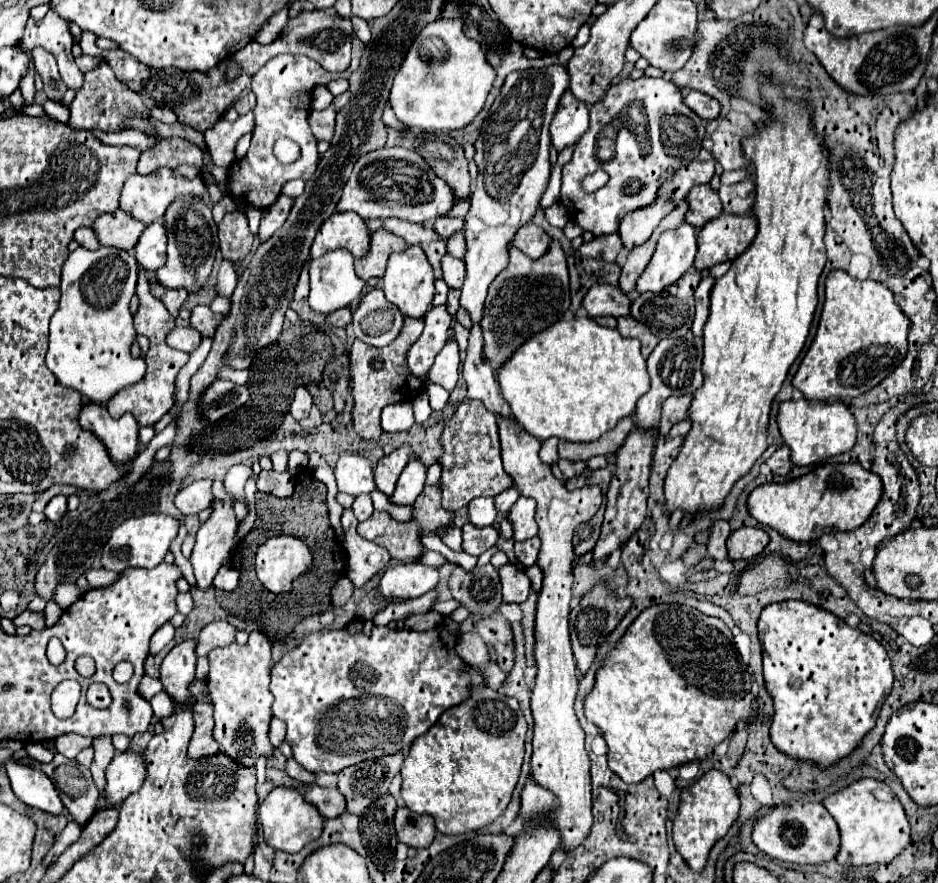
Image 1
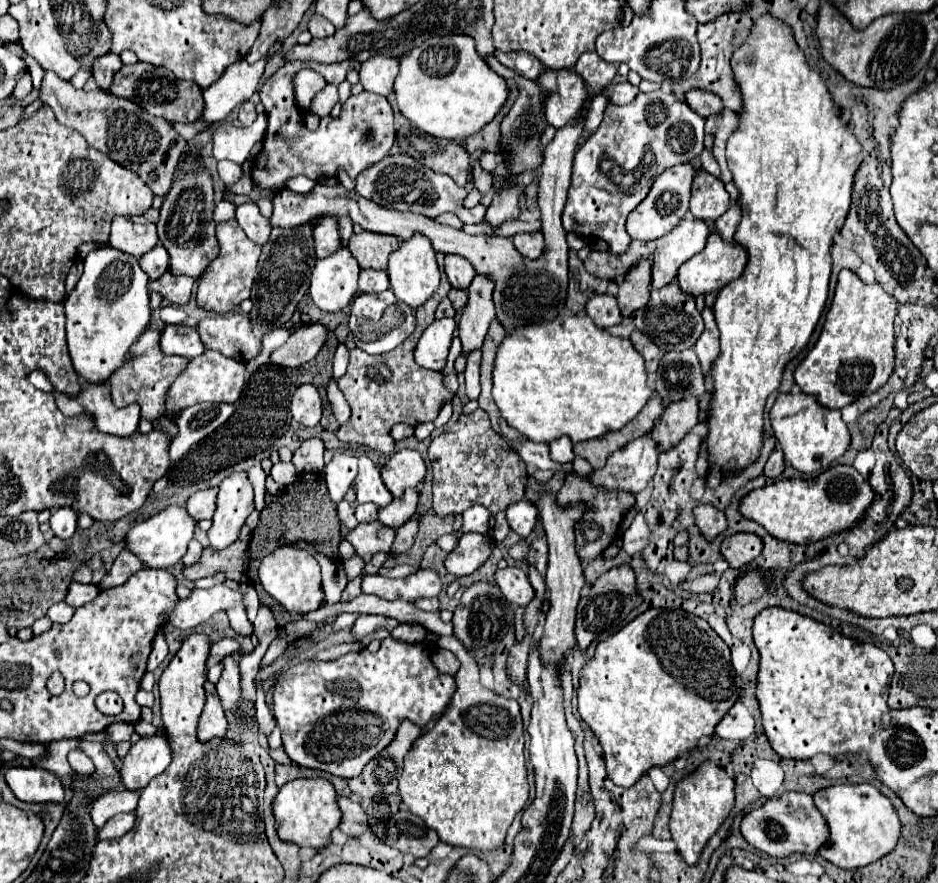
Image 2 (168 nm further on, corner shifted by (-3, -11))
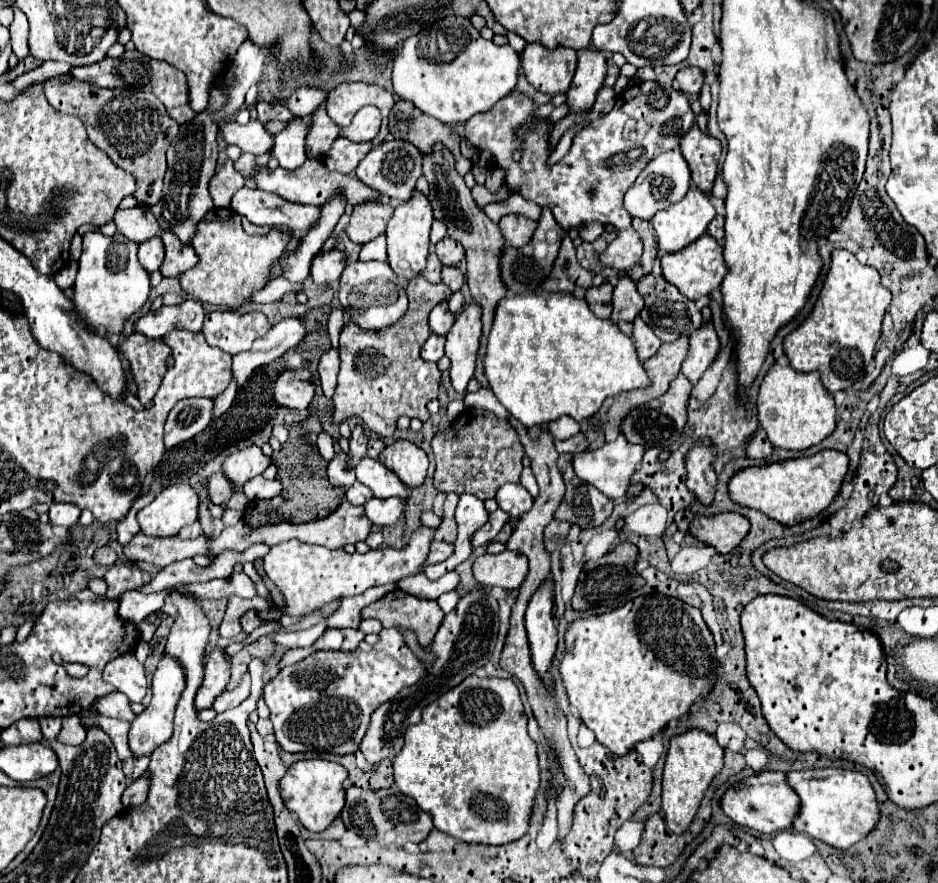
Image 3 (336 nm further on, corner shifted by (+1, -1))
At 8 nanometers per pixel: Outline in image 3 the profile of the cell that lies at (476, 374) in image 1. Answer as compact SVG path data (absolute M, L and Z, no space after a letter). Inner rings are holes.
M619 435L613 443L605 443L603 447L599 447L595 451L577 453L573 457L573 469L581 481L597 487L601 493L605 493L613 501L621 501L629 489L633 473L639 469L641 461L643 461L643 453L645 453L643 445L633 445L623 435Z

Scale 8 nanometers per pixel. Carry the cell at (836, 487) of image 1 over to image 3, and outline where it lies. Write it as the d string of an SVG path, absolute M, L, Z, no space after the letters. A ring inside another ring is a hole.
M819 451L811 457L769 463L763 467L747 467L731 477L729 495L735 503L757 509L773 521L789 527L813 519L833 503L833 499L841 493L847 467L849 457L839 451Z

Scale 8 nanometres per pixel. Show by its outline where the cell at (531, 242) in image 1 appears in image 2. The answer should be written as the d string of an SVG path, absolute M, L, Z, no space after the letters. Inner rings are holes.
M535 231L535 233L517 233L517 235L513 235L511 239L513 239L515 249L517 249L521 255L529 257L529 259L537 259L537 257L543 253L543 249L545 249L543 235L541 235L539 231Z

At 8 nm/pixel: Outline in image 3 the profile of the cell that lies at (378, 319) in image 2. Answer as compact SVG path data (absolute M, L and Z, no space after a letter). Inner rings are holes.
M355 261L353 265L347 265L339 281L339 301L343 309L351 315L351 321L357 323L363 331L381 331L395 325L407 313L409 305L405 287L399 283L395 273L391 273L391 267L377 261Z

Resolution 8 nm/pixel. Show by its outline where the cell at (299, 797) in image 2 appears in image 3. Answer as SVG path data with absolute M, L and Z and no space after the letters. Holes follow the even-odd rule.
M323 759L297 761L287 769L285 777L279 781L281 799L285 807L297 815L297 819L305 829L315 833L325 831L345 807L345 791L343 791L345 779L347 779L347 771L337 763L323 761Z

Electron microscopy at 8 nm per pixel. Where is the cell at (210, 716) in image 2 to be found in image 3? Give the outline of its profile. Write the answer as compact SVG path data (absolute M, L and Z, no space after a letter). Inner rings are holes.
M213 651L205 663L205 679L195 697L195 709L211 709L215 699L225 691L229 683L229 661L223 651Z

